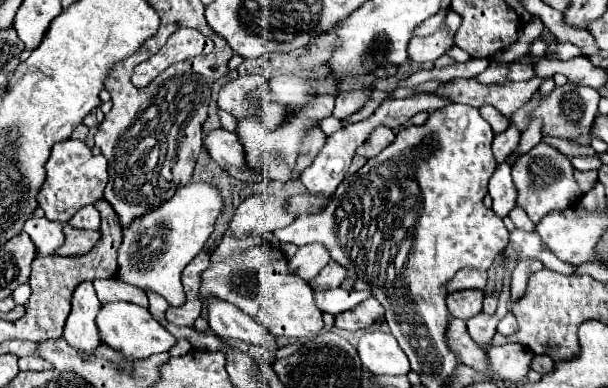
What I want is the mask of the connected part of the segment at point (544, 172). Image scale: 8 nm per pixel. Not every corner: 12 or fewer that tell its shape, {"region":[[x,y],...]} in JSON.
{"region":[[546,139],[512,167],[516,203],[538,223],[582,195]]}

